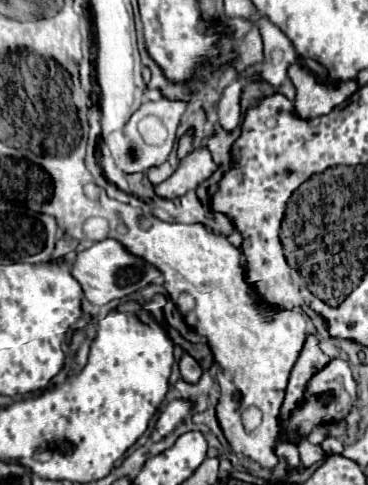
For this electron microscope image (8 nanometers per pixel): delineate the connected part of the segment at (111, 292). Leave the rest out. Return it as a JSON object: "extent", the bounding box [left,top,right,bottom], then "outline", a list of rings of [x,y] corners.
{"extent":[71,238,161,306],"outline":[[[115,238],[95,242],[91,248],[79,252],[73,262],[71,274],[81,284],[85,298],[95,306],[103,306],[111,300],[125,298],[161,276],[161,272],[153,264],[145,262],[143,258],[137,258],[135,254],[129,254],[129,250],[125,250],[125,246],[121,246],[121,242],[117,242]]]}

